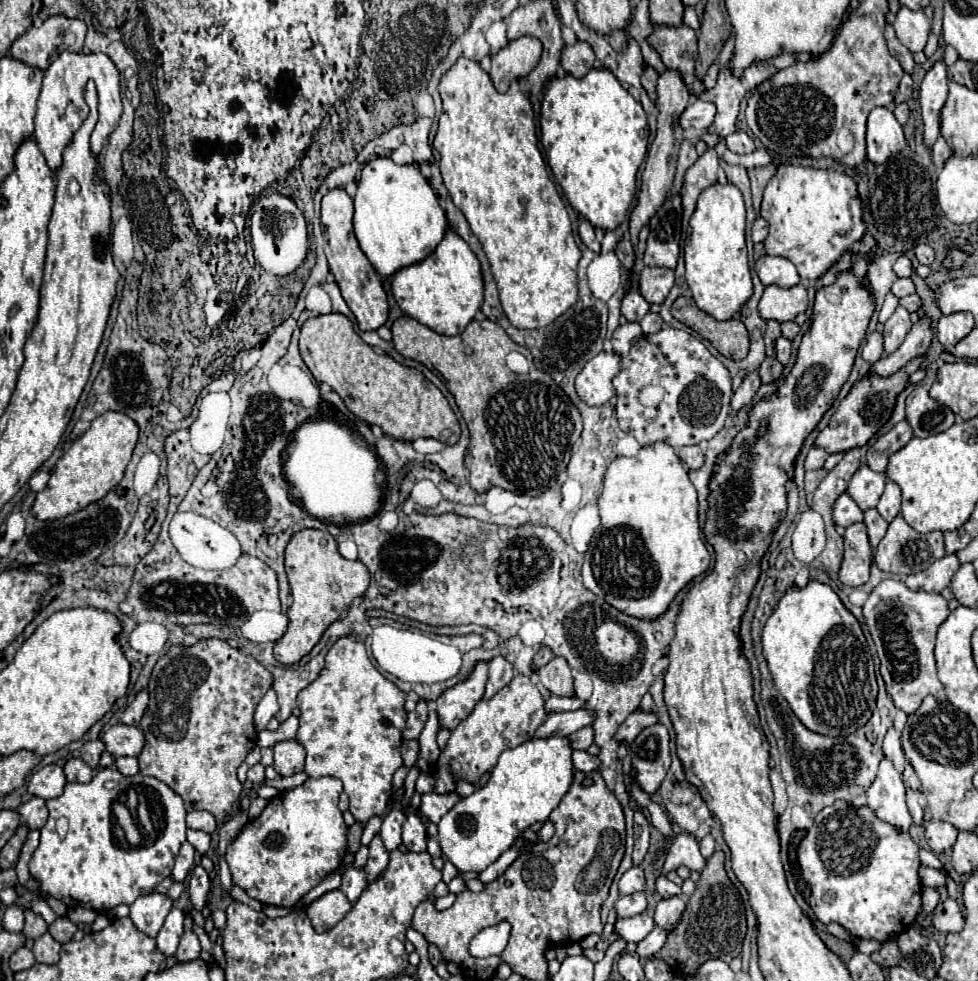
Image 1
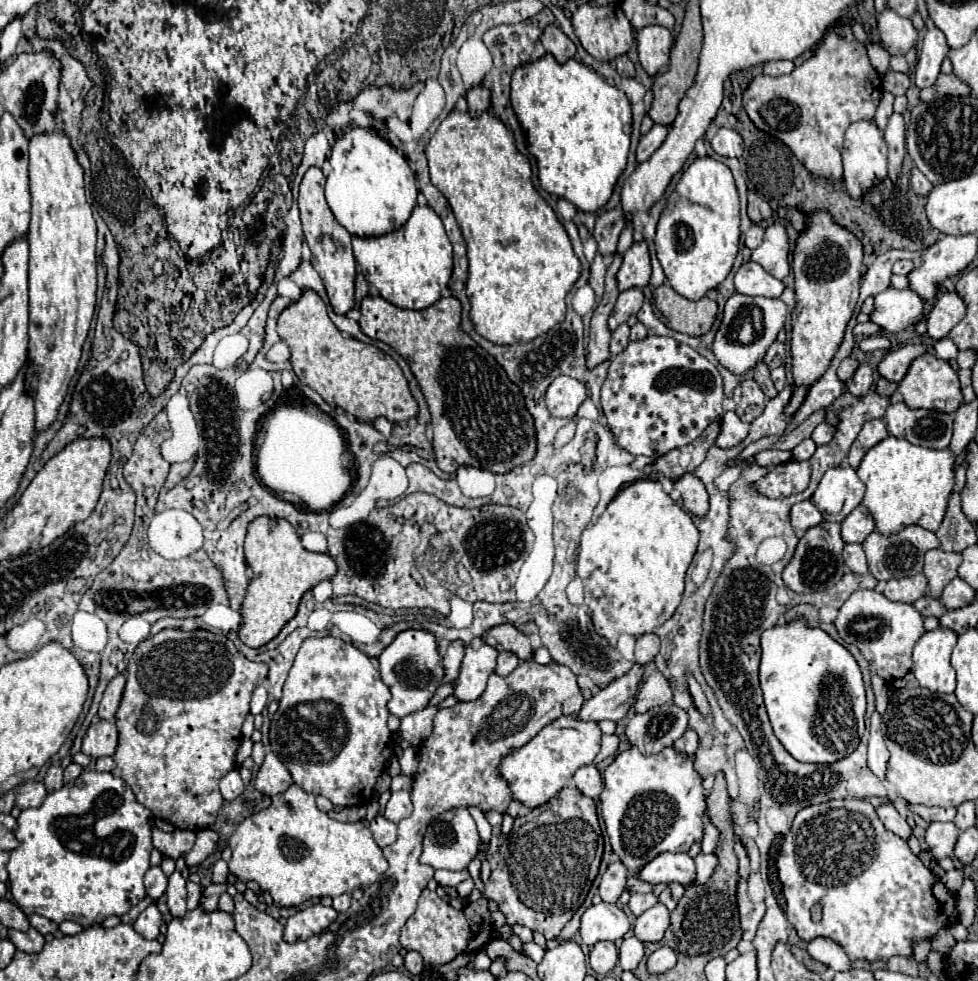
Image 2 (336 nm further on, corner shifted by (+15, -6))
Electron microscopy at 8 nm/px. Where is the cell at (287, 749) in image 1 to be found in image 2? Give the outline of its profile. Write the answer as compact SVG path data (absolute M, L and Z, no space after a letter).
M270 752L254 778L254 786L266 796L276 796L288 790L288 786L292 786L292 776L286 766L278 760L278 756Z

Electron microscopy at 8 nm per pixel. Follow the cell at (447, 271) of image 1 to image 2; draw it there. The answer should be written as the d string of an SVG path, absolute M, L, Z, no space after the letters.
M416 206L404 226L382 236L352 236L354 258L370 286L400 308L422 310L442 298L452 276L452 244L440 216L430 206Z

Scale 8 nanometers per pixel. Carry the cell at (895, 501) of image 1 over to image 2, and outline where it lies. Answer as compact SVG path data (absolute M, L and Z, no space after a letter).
M856 506L844 520L842 520L842 540L862 544L864 538L874 530L874 518L870 516L866 506Z

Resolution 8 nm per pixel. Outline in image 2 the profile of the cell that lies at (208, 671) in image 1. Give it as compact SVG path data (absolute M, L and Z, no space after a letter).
M162 630L146 638L134 650L126 668L126 688L116 712L118 748L114 752L116 770L136 794L136 800L146 806L154 818L170 822L180 830L204 830L216 820L222 808L218 782L234 768L236 750L242 742L244 716L250 712L250 696L256 686L266 680L268 666L252 662L236 650L224 634L208 630Z

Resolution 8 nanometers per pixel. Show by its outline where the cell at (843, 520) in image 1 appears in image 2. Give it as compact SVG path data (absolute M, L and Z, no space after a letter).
M804 500L792 506L790 510L790 524L794 530L808 530L812 526L818 526L822 522L822 514L816 510L812 500Z

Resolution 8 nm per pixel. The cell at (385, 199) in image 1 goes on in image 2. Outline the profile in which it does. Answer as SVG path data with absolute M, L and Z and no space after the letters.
M350 126L336 134L328 158L332 170L326 176L326 200L336 220L356 236L380 236L400 228L416 206L416 176L406 158L372 130Z

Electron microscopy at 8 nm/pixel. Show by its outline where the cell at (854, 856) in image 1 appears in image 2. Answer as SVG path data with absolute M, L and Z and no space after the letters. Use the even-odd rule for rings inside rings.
M830 800L800 810L790 832L784 838L780 856L776 860L782 894L786 898L786 916L802 940L818 936L830 938L844 948L850 960L888 960L892 956L912 956L912 946L918 940L932 940L938 930L952 926L958 920L956 896L936 878L922 860L912 854L906 840L884 828L876 818L874 806L858 800ZM814 904L822 906L822 920L812 922L810 910Z

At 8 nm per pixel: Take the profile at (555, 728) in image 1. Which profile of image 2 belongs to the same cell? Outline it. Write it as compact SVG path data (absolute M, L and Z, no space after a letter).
M634 664L624 676L610 682L606 688L602 688L596 696L584 702L582 710L578 712L578 718L584 720L622 720L630 706L634 704L636 692L644 680L646 668L642 664Z

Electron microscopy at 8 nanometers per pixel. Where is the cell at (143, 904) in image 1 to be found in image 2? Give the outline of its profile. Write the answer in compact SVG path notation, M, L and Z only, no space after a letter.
M150 866L148 872L144 874L144 884L146 884L146 894L154 900L158 900L168 886L168 876L162 872L160 866Z

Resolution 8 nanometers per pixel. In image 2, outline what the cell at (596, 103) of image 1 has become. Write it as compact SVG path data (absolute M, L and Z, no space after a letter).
M546 52L542 58L514 70L510 100L516 118L526 132L528 150L536 158L540 186L550 194L570 200L582 212L600 210L610 200L620 174L626 168L632 130L632 114L626 94L616 86L610 86L590 66L574 58L560 64Z

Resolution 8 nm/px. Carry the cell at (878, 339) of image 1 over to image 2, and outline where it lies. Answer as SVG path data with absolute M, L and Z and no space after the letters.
M846 358L846 360L838 366L838 378L840 378L842 382L850 380L852 374L856 372L856 368L858 368L858 360L856 360L856 358Z

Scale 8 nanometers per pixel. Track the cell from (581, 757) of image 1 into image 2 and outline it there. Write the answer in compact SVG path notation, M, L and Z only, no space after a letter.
M594 764L576 770L576 774L574 774L574 784L580 788L580 792L582 792L584 796L590 796L590 798L594 798L594 800L598 800L602 788L604 788L602 776L600 776L600 772L596 770Z

